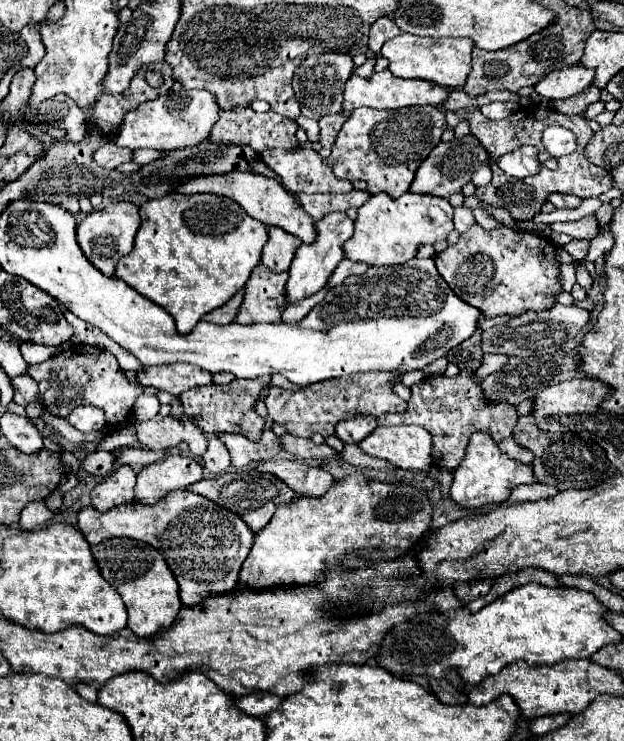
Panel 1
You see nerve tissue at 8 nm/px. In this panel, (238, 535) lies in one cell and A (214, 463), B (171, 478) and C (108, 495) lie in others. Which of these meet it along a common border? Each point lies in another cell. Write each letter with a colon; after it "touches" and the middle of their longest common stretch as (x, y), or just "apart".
A: apart
B: touches (160, 498)
C: touches (111, 507)

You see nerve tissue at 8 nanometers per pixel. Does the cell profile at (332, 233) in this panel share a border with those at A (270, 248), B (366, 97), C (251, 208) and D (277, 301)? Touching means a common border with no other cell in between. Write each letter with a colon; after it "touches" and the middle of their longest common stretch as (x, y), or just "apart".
A: touches (294, 255)
B: apart
C: touches (315, 235)
D: touches (285, 287)

